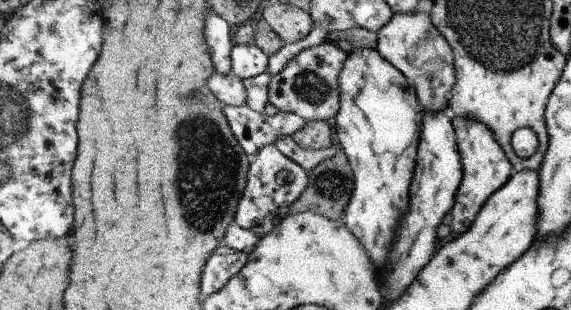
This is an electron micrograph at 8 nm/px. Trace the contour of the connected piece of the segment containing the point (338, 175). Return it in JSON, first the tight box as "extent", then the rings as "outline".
{"extent":[289,149,356,221],"outline":[[[344,149],[337,150],[332,158],[323,160],[309,173],[309,184],[305,192],[292,206],[289,214],[300,214],[301,212],[313,212],[335,221],[340,221],[345,214],[345,208],[352,200],[356,180],[353,169],[349,165],[348,155]]]}

